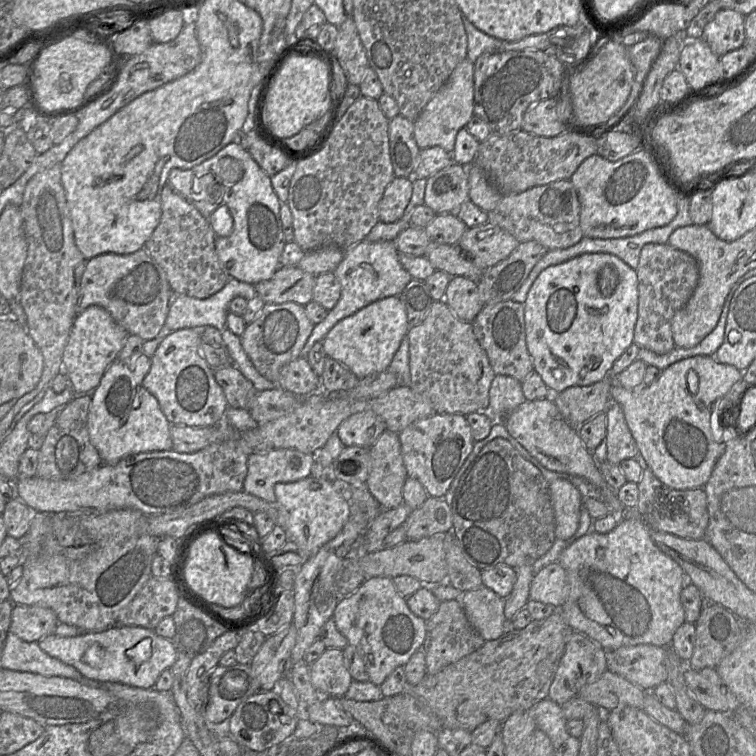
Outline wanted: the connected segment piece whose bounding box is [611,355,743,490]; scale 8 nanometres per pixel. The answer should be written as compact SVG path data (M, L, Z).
M697 355L671 364L654 382L637 389L627 389L614 382L611 399L623 410L639 451L638 458L665 486L676 490L688 490L702 488L709 480L716 461L724 452L723 442L718 443L712 437L711 409L715 401L725 396L742 377L742 371L718 362L714 356Z

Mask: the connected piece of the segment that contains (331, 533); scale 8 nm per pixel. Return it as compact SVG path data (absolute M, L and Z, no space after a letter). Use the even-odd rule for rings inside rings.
M312 476L295 482L279 482L274 486L278 526L287 534L287 538L302 549L307 558L315 554L321 546L333 539L349 519L350 509L345 484L327 478Z

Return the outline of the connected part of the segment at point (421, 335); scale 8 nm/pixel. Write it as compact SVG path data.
M444 299L433 301L425 319L409 328L407 337L410 387L430 402L435 413L488 413L489 389L496 374L474 334L472 322L460 320Z

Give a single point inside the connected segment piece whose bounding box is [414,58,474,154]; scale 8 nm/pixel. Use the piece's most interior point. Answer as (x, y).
(451, 108)

